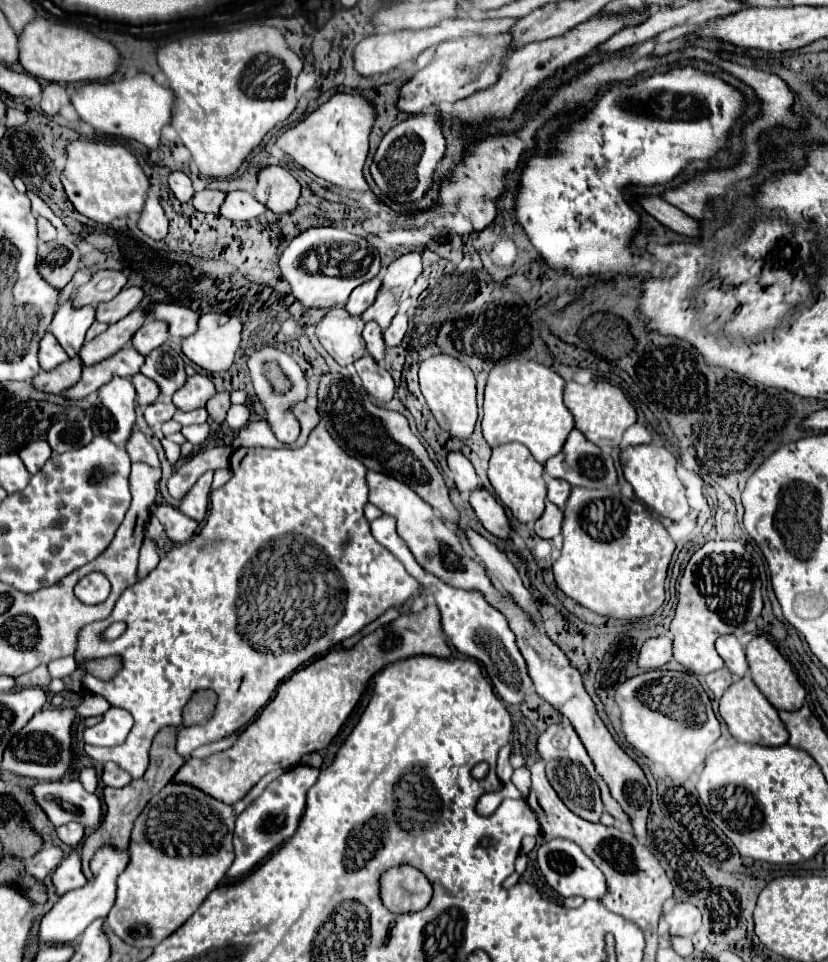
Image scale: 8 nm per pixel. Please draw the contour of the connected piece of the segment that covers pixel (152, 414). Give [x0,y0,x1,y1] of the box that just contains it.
[145,401,177,427]

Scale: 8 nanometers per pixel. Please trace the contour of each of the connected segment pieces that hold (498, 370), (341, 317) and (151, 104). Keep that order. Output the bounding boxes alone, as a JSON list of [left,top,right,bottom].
[[483,359,573,465],[317,309,367,365],[71,73,175,149]]

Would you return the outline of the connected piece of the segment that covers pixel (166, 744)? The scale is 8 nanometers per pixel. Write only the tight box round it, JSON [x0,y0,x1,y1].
[81,729,183,879]

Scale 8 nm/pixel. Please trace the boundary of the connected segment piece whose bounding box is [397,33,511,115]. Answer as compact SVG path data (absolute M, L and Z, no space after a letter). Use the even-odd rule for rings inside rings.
M507 33L495 35L493 39L483 39L479 35L457 39L457 41L447 41L441 43L435 51L433 61L419 69L399 91L397 99L397 109L401 113L413 115L417 111L423 111L431 105L449 105L455 103L457 99L465 99L467 95L491 87L497 81L497 75L501 71L501 59L507 53L511 37Z

